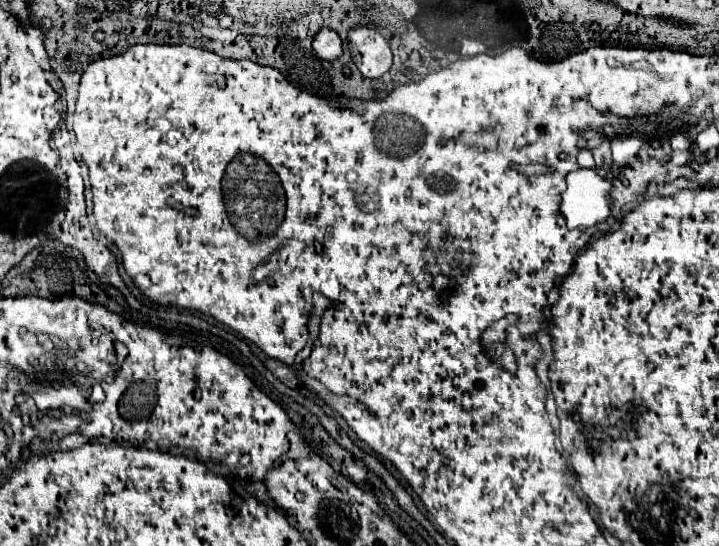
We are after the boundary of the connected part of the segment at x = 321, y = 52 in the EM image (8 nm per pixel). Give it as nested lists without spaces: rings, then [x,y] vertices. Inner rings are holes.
[[[323,29],[315,35],[313,39],[313,49],[315,53],[321,57],[321,59],[327,59],[327,61],[335,61],[341,57],[343,53],[343,45],[341,45],[341,39],[335,31],[331,29]]]

